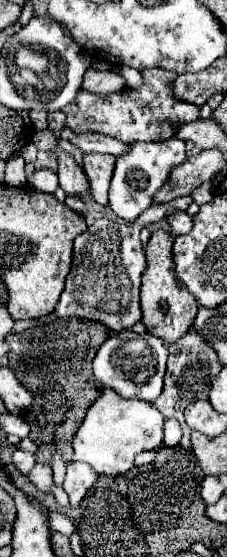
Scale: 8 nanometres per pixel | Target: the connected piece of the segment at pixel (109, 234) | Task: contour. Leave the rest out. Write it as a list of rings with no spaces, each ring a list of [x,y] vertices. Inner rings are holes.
[[[175,198],[165,204],[151,204],[143,216],[135,222],[115,222],[109,218],[95,220],[83,234],[75,238],[73,246],[73,264],[71,272],[65,280],[65,290],[59,298],[59,304],[55,308],[57,318],[81,318],[81,320],[93,320],[101,322],[107,328],[121,332],[135,322],[141,320],[141,308],[139,308],[139,286],[141,286],[141,274],[145,270],[145,252],[139,240],[139,230],[145,226],[145,222],[161,220],[169,210],[167,208],[179,208],[185,210],[191,204],[191,198]]]

